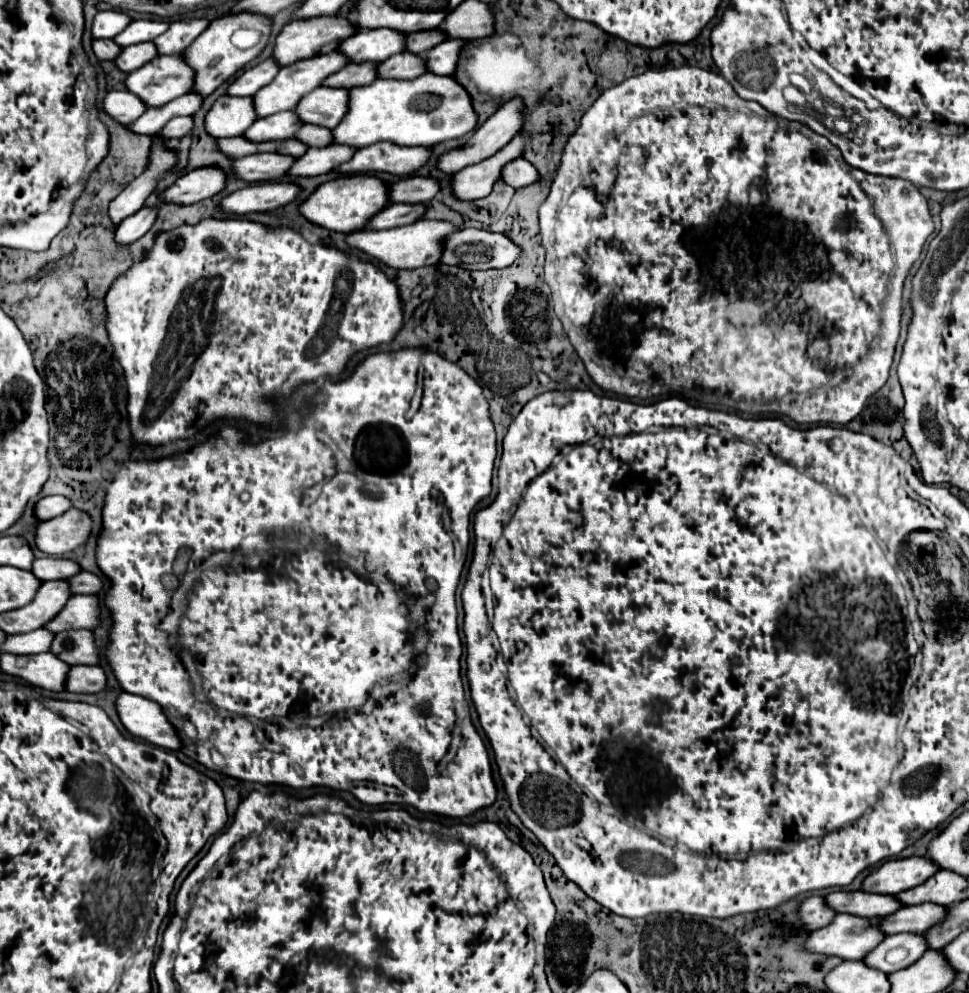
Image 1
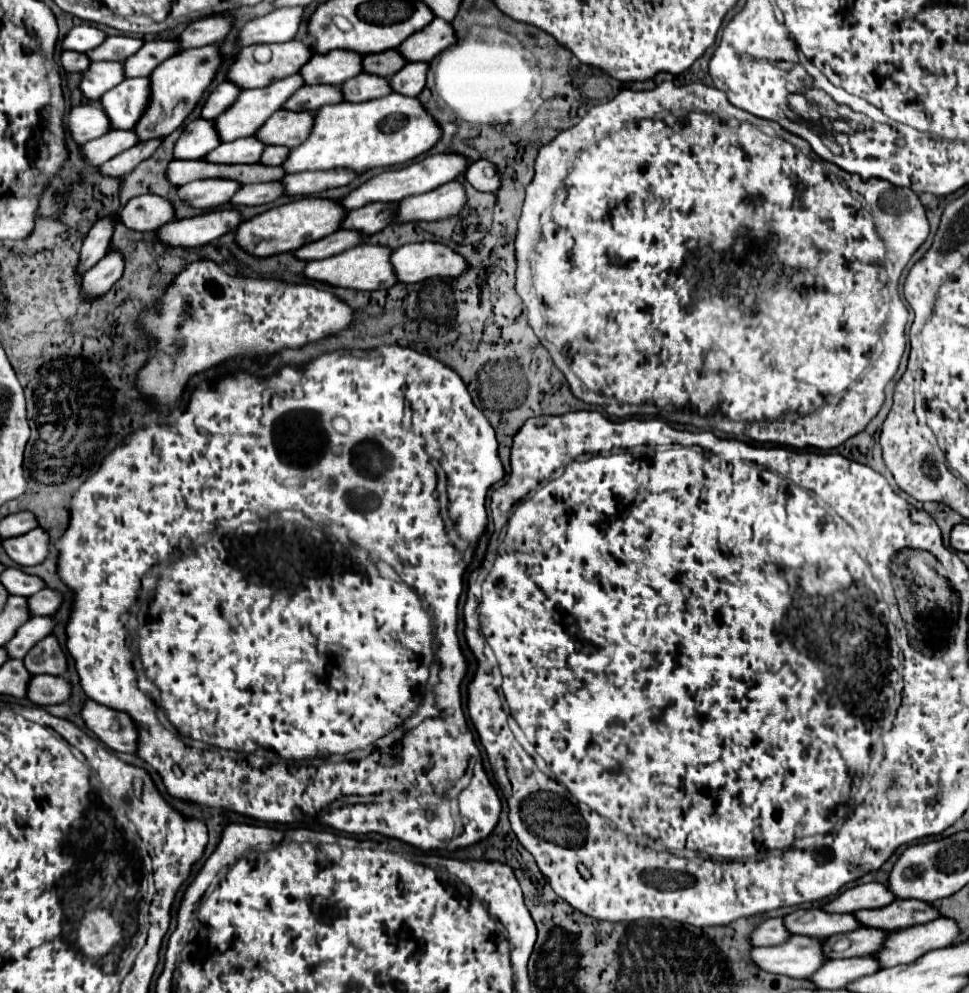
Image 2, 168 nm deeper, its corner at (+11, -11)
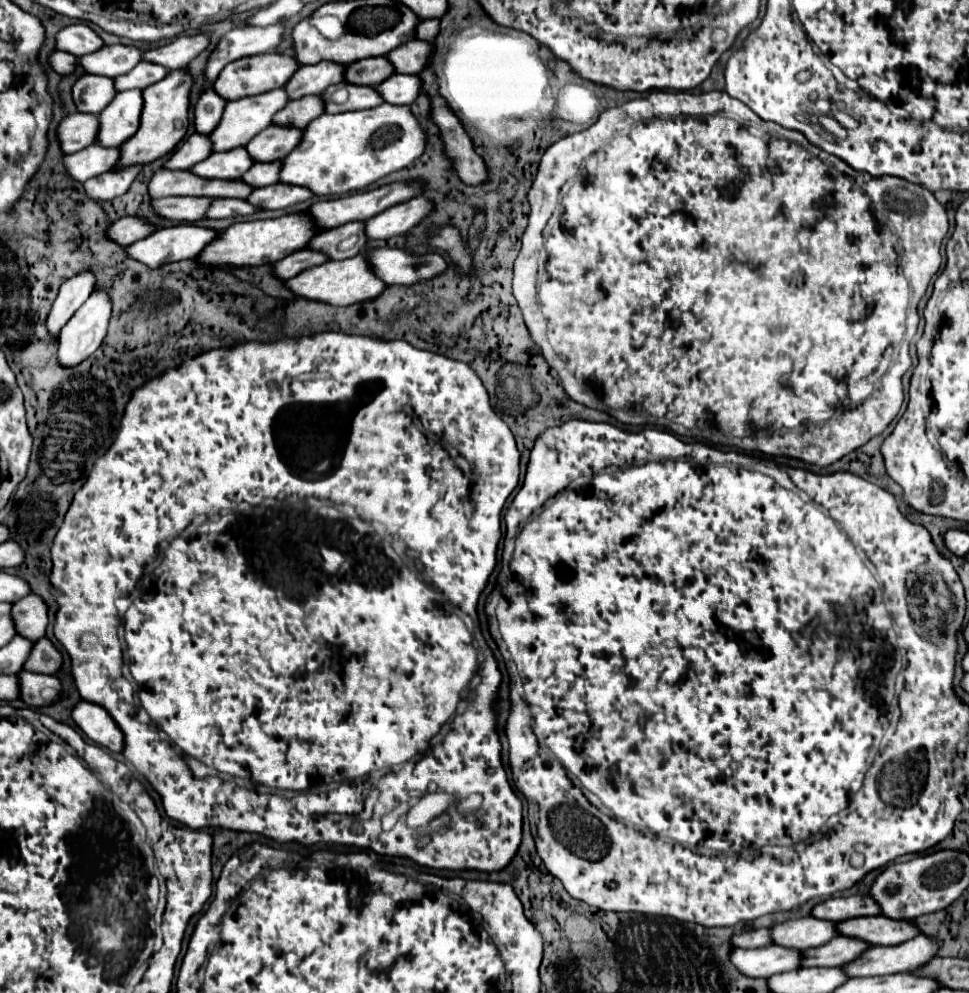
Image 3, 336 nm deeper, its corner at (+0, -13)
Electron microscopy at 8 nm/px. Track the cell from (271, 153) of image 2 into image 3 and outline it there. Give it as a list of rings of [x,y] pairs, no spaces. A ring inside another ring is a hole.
[[[280,160],[276,162],[256,162],[248,174],[244,174],[244,182],[252,182],[252,186],[270,186],[280,178]]]

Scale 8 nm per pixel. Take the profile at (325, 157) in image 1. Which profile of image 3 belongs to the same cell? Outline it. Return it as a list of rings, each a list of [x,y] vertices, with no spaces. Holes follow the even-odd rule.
[[[220,198],[210,206],[206,218],[230,218],[230,216],[250,216],[260,208],[250,204],[246,198]]]

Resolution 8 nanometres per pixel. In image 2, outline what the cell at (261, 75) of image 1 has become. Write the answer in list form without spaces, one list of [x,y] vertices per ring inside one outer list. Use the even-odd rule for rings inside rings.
[[[223,82],[219,84],[205,100],[203,108],[201,108],[201,118],[205,120],[215,120],[219,114],[223,114],[229,104],[235,102],[235,98],[239,96],[239,88],[233,82]]]

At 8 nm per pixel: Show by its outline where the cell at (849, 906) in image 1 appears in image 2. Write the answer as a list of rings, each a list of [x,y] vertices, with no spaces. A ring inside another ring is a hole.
[[[819,908],[811,910],[795,910],[785,916],[785,928],[793,936],[815,936],[829,938],[833,934],[851,932],[857,928],[857,920],[851,914],[827,914]]]

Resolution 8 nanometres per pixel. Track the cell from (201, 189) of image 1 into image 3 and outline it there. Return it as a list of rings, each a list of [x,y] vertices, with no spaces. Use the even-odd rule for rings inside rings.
[[[124,216],[108,228],[108,238],[112,238],[114,242],[120,242],[122,246],[128,246],[140,238],[146,238],[152,232],[156,232],[156,226],[152,222],[148,222],[148,218]]]

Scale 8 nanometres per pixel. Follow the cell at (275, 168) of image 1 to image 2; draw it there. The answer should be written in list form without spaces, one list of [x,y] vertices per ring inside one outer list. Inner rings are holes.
[[[211,178],[211,180],[195,180],[177,190],[179,200],[183,200],[191,208],[217,208],[229,202],[233,192],[241,188],[239,182],[225,180],[225,178]]]

